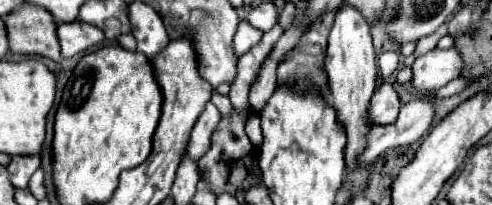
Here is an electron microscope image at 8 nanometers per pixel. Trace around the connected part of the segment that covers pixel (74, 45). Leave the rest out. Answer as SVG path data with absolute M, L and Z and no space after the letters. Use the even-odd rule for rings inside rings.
M80 19L70 21L70 23L58 23L56 35L58 35L64 57L72 57L76 53L82 53L88 47L92 47L104 39L104 33L98 27L84 23Z

